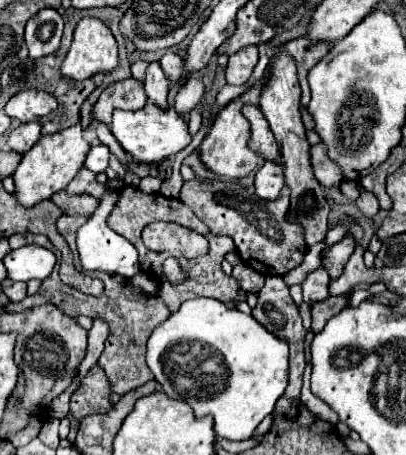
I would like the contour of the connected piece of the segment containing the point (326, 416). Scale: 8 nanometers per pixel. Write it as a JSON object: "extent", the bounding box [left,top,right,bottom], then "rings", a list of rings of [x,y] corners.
{"extent":[300,330,339,426],"rings":[[[310,330],[310,332],[306,334],[304,343],[306,368],[303,374],[303,384],[300,392],[300,401],[313,414],[316,414],[316,416],[320,416],[322,420],[335,426],[339,421],[336,412],[334,412],[334,410],[332,410],[330,406],[328,406],[325,402],[316,397],[310,389],[310,378],[312,373],[310,346],[313,338],[314,334],[312,334],[312,330]]]}

